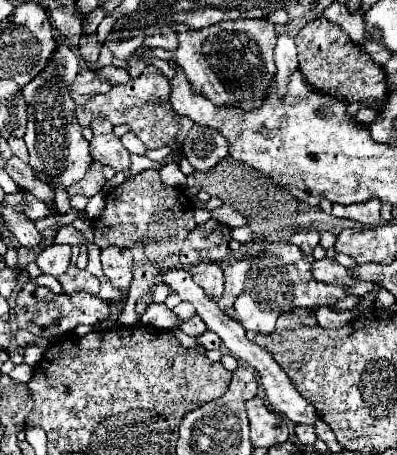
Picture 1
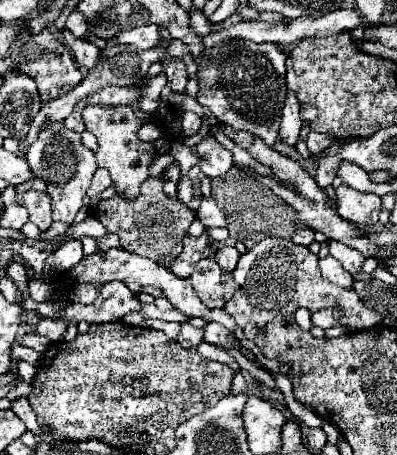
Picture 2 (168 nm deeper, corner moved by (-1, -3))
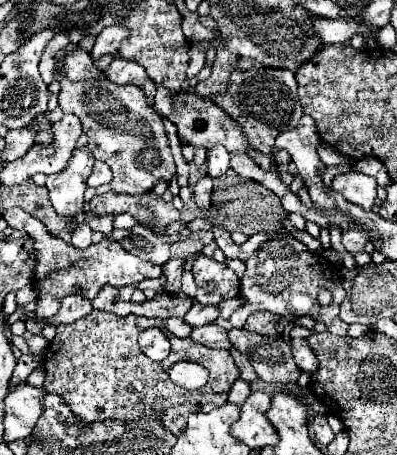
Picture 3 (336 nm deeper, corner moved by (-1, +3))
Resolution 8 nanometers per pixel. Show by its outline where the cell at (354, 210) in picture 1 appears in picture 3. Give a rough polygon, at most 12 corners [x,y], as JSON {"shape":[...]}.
{"shape":[[350,171],[332,181],[348,203],[372,211],[378,183],[374,177]]}

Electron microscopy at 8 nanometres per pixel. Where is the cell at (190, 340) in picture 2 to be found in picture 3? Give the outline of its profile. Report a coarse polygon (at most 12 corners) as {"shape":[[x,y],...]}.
{"shape":[[214,323],[196,327],[196,343],[230,349],[226,329]]}

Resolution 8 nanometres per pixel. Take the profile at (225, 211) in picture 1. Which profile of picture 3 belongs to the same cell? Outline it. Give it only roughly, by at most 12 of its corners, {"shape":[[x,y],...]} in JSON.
{"shape":[[200,179],[194,185],[198,209],[212,207],[212,179]]}

